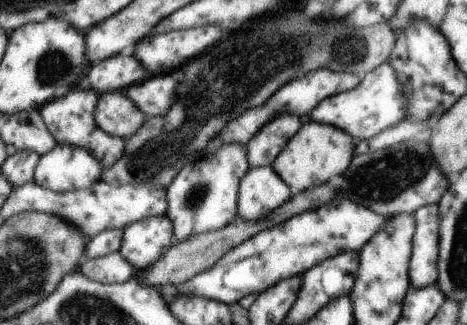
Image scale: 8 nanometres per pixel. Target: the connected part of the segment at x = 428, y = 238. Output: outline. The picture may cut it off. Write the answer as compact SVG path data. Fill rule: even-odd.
M436 204L419 208L414 217L413 251L410 255L409 280L413 288L425 288L438 279L439 224Z

